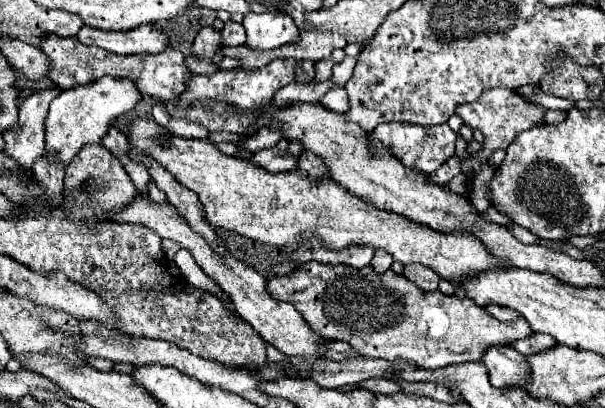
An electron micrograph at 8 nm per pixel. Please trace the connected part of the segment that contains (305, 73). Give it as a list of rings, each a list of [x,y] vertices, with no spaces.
[[[303,60],[297,64],[297,82],[311,82],[315,78],[315,64],[311,60]]]

